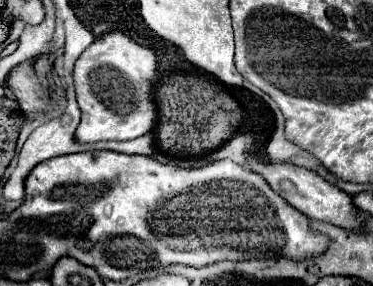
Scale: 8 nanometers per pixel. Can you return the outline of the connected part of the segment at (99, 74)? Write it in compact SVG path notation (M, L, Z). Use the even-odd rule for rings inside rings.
M120 31L96 39L94 45L90 45L74 65L76 101L82 111L82 121L76 129L76 139L80 143L96 143L96 141L128 141L146 135L154 127L154 105L150 105L152 81L156 81L156 55L152 49L138 45Z

